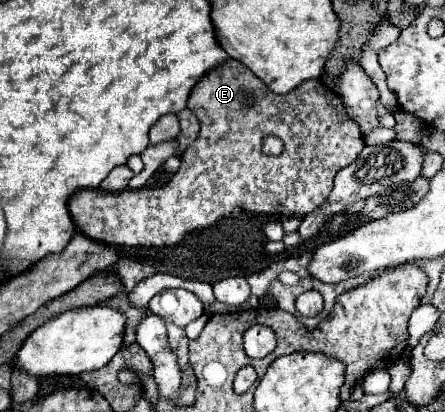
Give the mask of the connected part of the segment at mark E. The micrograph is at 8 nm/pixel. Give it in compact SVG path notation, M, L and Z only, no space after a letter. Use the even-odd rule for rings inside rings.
M233 58L213 72L207 72L201 82L197 82L197 86L191 90L187 108L197 116L201 130L191 146L183 152L181 168L173 180L161 188L121 190L115 194L83 188L69 198L71 218L87 236L111 246L171 248L177 246L187 234L229 218L237 206L253 214L305 218L327 200L335 174L349 166L365 146L363 134L359 126L349 120L341 96L323 80L307 80L291 94L281 96L271 92L245 64ZM267 136L277 136L283 140L285 148L279 156L269 156L263 152L263 140Z

